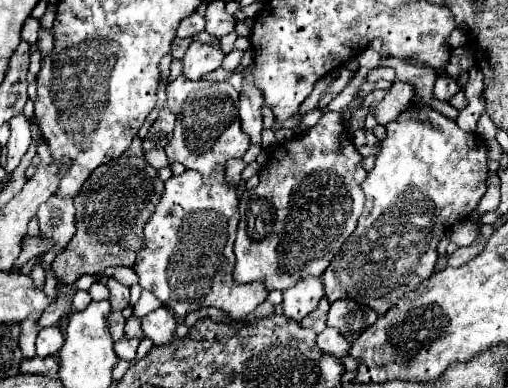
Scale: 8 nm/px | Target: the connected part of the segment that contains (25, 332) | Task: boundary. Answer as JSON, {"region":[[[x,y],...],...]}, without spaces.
{"region":[[[35,313],[31,317],[27,317],[23,323],[21,323],[21,335],[19,335],[19,347],[21,347],[21,353],[25,359],[31,359],[35,357],[35,337],[39,333],[39,329],[35,327],[35,321],[39,319],[41,313]]]}

